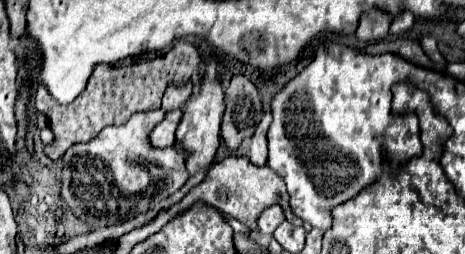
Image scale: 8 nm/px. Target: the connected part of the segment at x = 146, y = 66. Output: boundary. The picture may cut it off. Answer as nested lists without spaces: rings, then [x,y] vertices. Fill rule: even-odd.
[[[178,40],[166,56],[158,56],[154,60],[136,62],[130,66],[106,66],[100,64],[92,78],[88,80],[86,90],[72,102],[72,104],[58,104],[56,100],[34,100],[34,106],[40,114],[46,116],[48,126],[54,134],[54,142],[44,146],[44,154],[50,160],[62,160],[64,152],[78,142],[94,140],[102,128],[106,126],[120,126],[124,124],[132,114],[146,112],[146,110],[158,110],[160,98],[168,84],[186,84],[192,78],[192,72],[198,70],[200,56],[196,48],[186,42]]]

